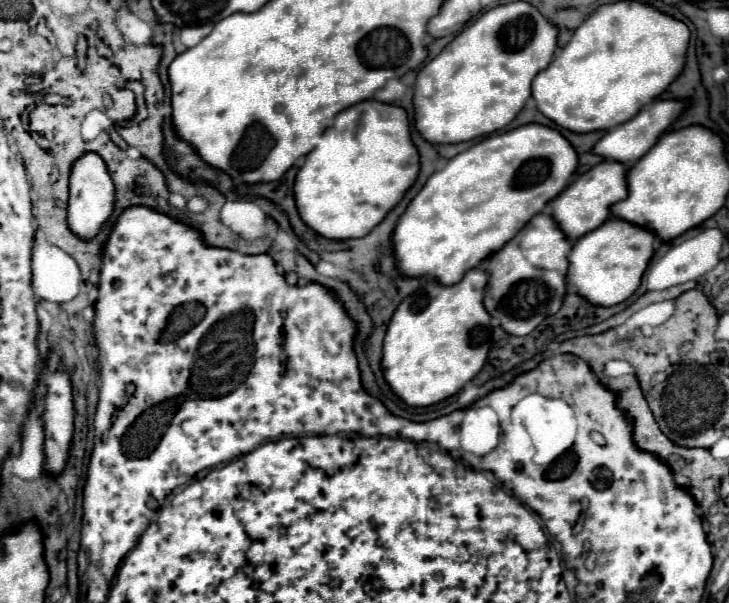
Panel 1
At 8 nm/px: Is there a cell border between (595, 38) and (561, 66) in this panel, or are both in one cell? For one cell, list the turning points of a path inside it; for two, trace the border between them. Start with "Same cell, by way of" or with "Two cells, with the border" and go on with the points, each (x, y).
Same cell, by way of (578, 52)

